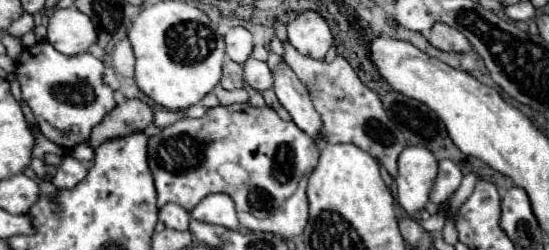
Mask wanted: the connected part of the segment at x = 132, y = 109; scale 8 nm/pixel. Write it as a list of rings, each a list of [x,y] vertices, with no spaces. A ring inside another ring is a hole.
[[[127,99],[123,105],[119,103],[113,113],[109,113],[99,125],[93,127],[89,145],[97,149],[101,143],[117,137],[125,137],[135,131],[145,131],[147,125],[153,123],[153,109],[139,101],[139,99]]]

